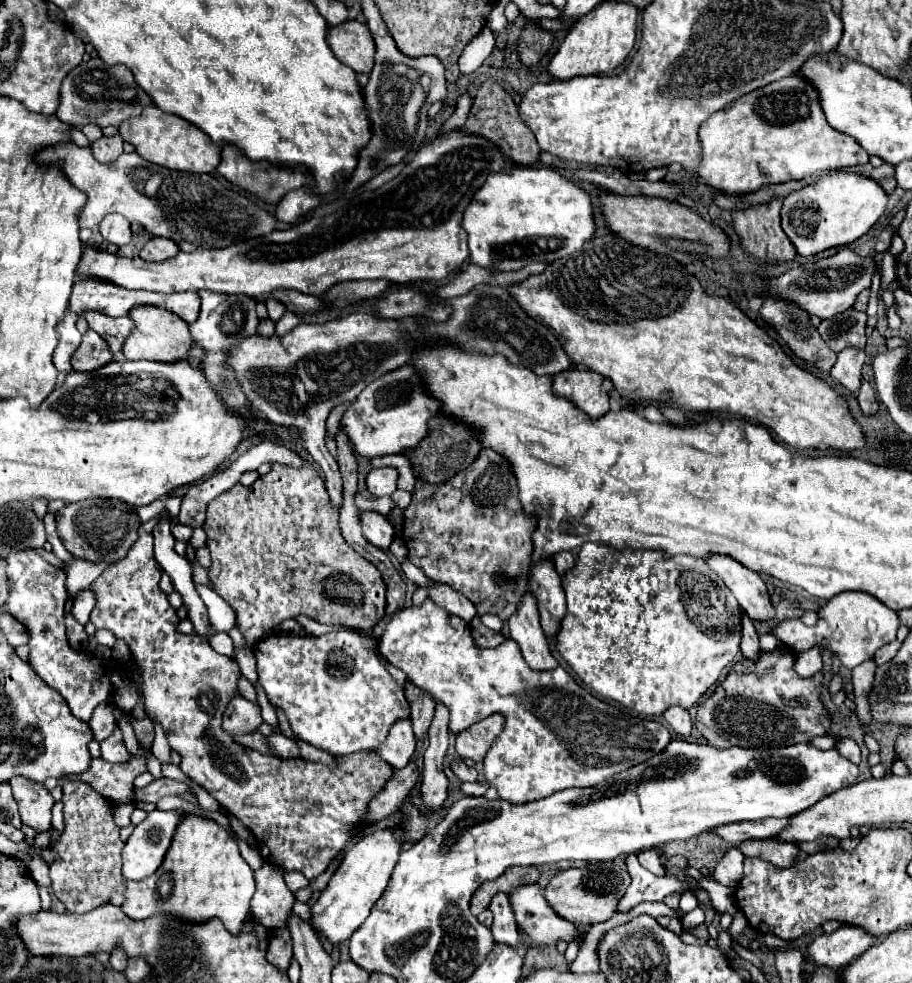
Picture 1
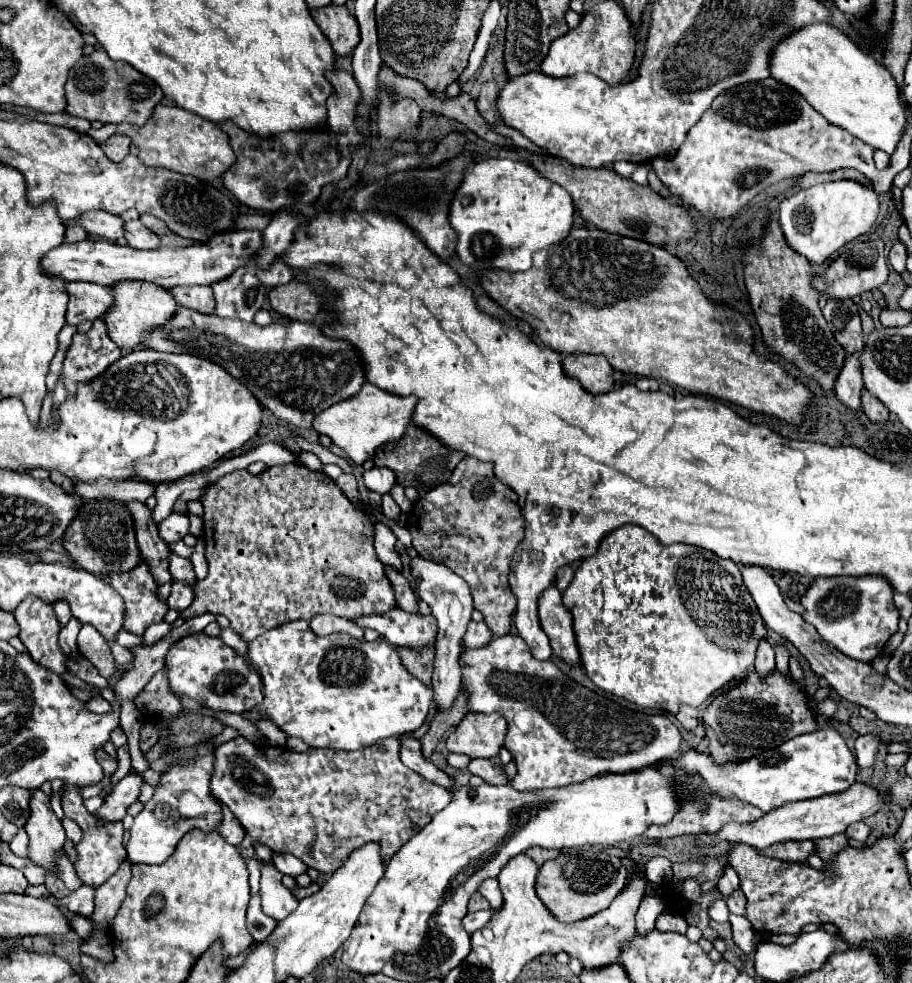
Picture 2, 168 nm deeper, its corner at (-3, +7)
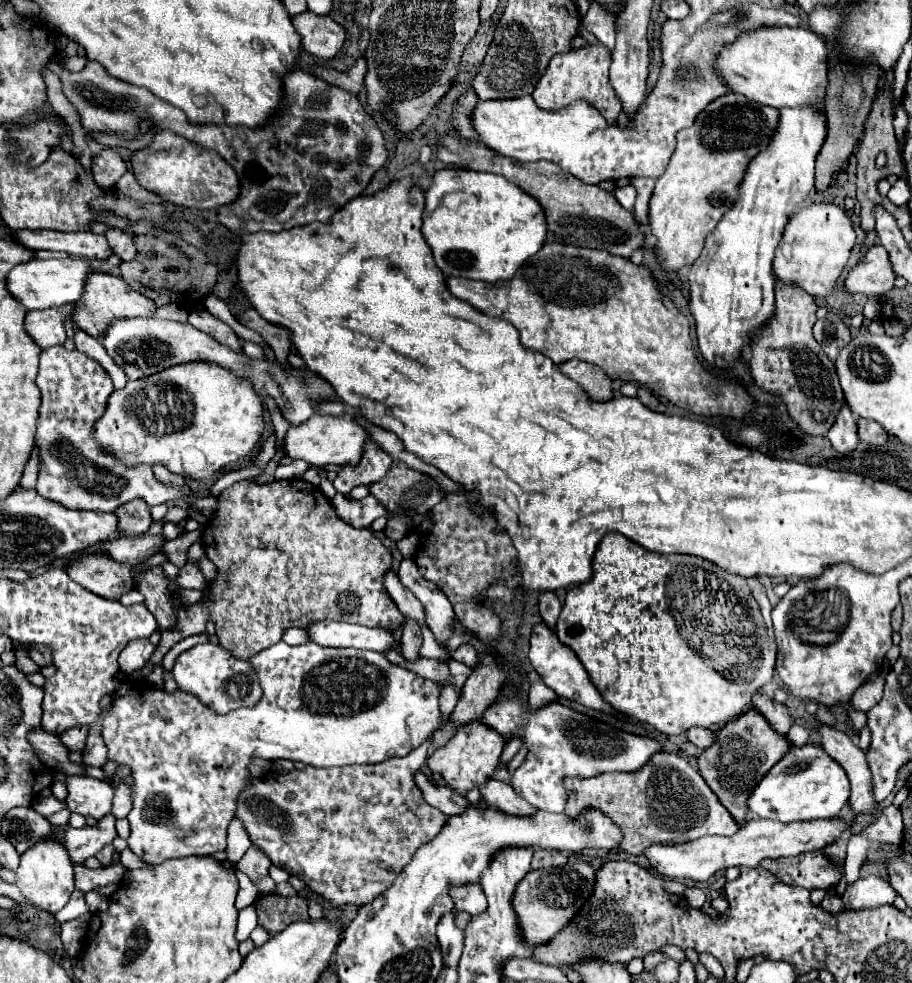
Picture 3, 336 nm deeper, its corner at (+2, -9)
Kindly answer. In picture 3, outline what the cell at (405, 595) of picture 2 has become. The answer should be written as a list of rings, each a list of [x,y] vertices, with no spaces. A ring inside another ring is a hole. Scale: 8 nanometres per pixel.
[[[406,620],[406,624],[402,626],[402,656],[410,662],[418,660],[418,650],[422,646],[422,630],[418,626],[418,622],[414,620]]]

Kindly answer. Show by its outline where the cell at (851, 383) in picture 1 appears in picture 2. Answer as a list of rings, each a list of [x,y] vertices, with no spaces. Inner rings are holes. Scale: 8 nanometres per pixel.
[[[859,354],[847,356],[835,384],[835,394],[837,398],[851,410],[861,408],[861,390],[863,390],[863,380],[861,380],[861,362],[857,360]]]

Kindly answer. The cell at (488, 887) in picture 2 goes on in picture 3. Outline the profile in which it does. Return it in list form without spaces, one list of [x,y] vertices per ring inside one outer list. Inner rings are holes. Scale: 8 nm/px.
[[[466,884],[460,888],[452,888],[450,892],[452,902],[456,902],[456,910],[464,910],[472,916],[482,914],[486,910],[486,896],[480,888],[480,884]]]

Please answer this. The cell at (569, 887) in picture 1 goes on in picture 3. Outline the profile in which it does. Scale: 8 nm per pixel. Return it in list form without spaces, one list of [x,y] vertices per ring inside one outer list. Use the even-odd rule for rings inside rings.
[[[574,860],[560,868],[530,870],[528,876],[520,880],[512,896],[512,908],[516,908],[516,916],[520,920],[520,936],[528,938],[528,944],[538,946],[560,932],[564,924],[568,924],[568,920],[572,920],[580,906],[590,898],[594,874],[596,870],[586,860]]]

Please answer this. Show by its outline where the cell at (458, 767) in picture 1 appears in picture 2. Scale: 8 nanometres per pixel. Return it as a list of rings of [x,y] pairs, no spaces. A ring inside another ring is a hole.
[[[471,760],[469,772],[475,776],[481,776],[489,784],[509,784],[501,766],[495,764],[493,760]]]

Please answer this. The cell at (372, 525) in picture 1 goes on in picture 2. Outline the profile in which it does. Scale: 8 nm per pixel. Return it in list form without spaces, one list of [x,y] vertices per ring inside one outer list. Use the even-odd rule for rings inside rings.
[[[375,522],[375,550],[379,560],[383,564],[391,564],[401,570],[401,560],[399,560],[399,554],[395,552],[395,542],[397,538],[393,530],[383,522]]]

